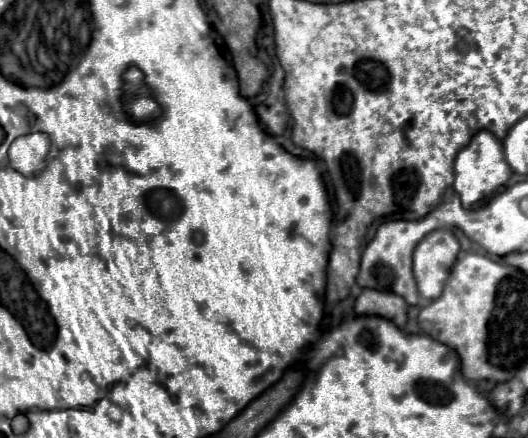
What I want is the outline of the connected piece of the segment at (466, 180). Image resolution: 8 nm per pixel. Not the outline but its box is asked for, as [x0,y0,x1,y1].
[453,132,511,202]

